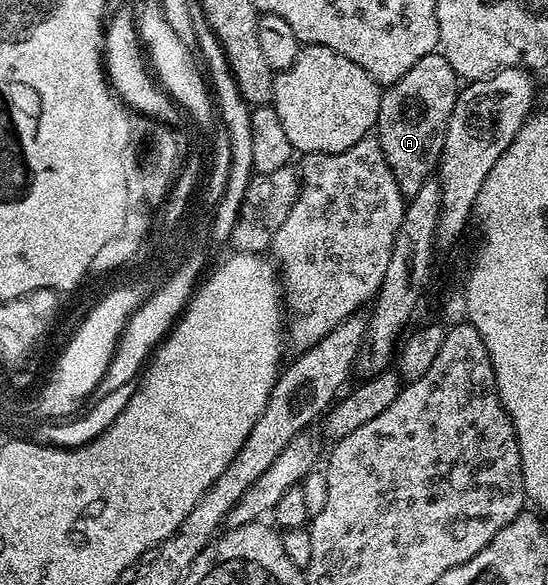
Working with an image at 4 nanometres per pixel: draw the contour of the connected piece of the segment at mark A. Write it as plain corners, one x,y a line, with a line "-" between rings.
436,51
425,55
425,59
417,59
417,63
413,63
413,67
409,67
409,71
405,71
405,75
397,79
397,83
382,90
377,136
381,143
381,151
385,151
385,163
389,163
389,171
393,171
393,179
397,179
397,187
402,191
404,198
409,199
417,195
422,185
432,180
439,164
439,157
443,154
445,131
459,98
460,88
461,78
455,74
453,67
449,67
443,54

